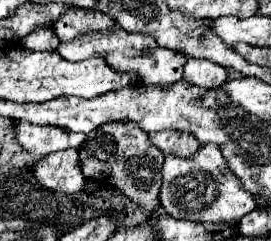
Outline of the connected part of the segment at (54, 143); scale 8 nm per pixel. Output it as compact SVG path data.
M27 121L17 123L19 143L33 155L49 155L53 151L79 147L85 141L83 133L71 133L49 125L31 125Z

